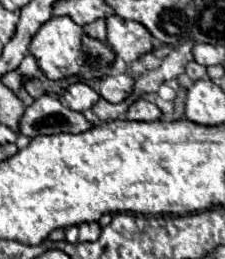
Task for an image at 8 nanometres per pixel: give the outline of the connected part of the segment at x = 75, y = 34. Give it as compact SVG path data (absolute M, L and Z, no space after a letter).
M51 17L47 23L43 23L31 39L29 51L49 79L65 79L71 75L79 75L83 79L101 79L107 75L107 69L115 59L115 53L105 43L87 37L83 29L71 21L71 17Z

